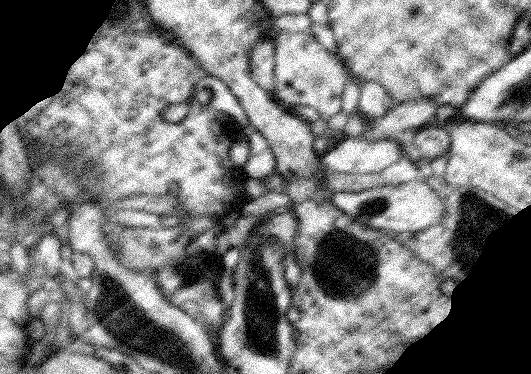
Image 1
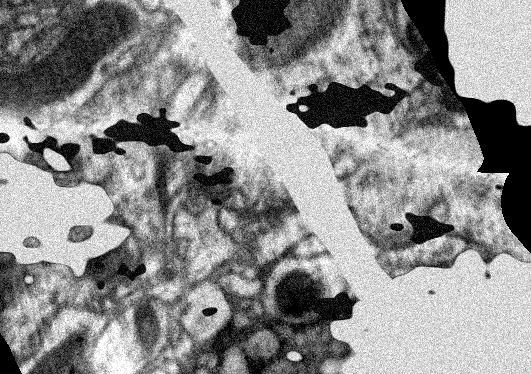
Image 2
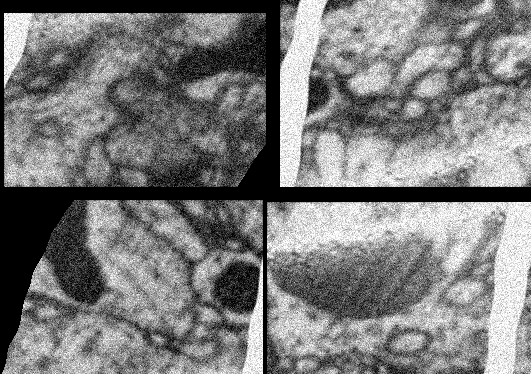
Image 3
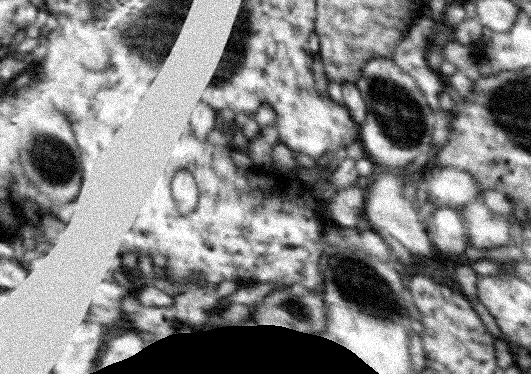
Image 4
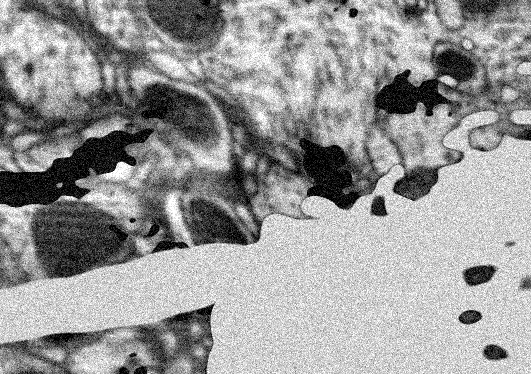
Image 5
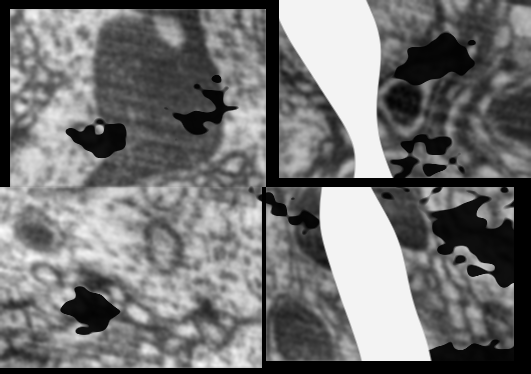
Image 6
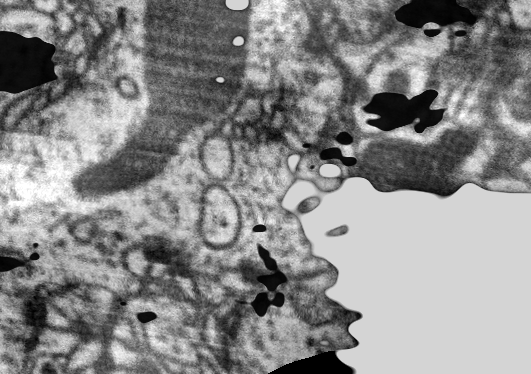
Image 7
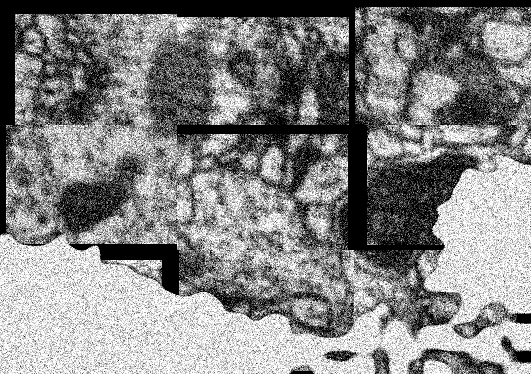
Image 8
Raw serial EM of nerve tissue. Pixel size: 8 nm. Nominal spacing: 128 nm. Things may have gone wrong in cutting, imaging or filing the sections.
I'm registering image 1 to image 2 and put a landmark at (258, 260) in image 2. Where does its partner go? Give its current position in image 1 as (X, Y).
(296, 125)

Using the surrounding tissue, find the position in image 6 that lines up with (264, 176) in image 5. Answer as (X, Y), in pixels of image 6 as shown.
(309, 170)

